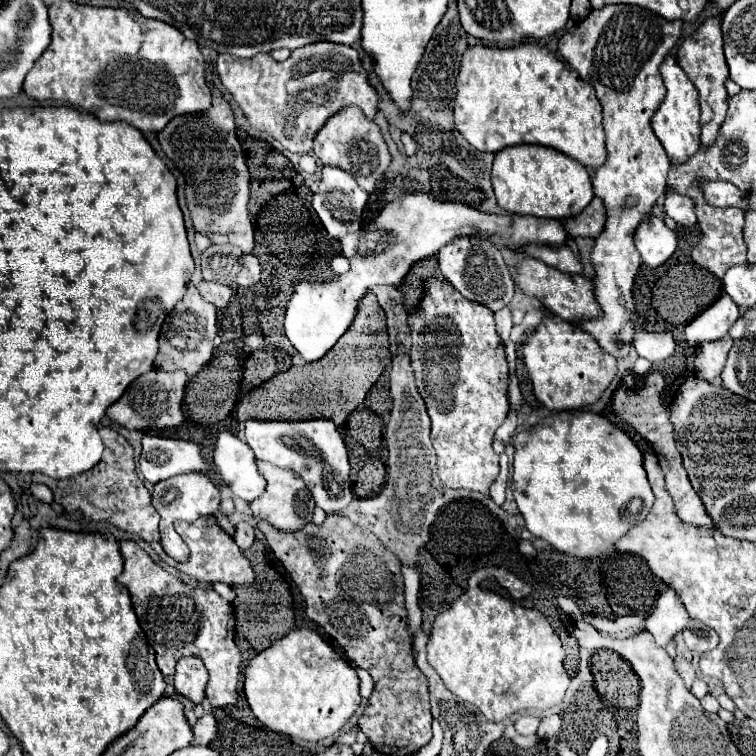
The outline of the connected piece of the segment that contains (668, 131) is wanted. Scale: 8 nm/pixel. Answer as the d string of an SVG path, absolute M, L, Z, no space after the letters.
M668 56L662 66L660 66L660 74L664 78L664 86L666 86L666 98L662 102L662 106L658 108L658 112L652 118L652 128L658 136L658 140L662 142L668 158L672 164L684 164L692 154L698 152L700 148L700 104L698 104L698 90L694 88L694 84L690 82L690 78L684 74L684 70L678 66L678 62Z

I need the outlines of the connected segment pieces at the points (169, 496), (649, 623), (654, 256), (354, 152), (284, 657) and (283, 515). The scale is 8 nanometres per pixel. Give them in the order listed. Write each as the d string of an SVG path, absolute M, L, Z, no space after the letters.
M188 472L188 474L178 474L178 476L172 476L168 480L154 484L152 500L154 500L154 508L158 510L161 517L159 529L165 552L178 562L186 562L190 552L181 537L175 532L173 523L176 520L192 522L200 516L216 514L218 504L220 504L220 490L212 484L212 480L204 472Z
M666 588L658 598L656 610L646 618L646 630L650 630L656 638L658 646L666 646L666 642L682 630L690 622L690 616L676 596L672 588Z
M646 216L634 232L634 244L642 256L642 262L650 268L664 264L678 246L676 234L658 216Z
M346 108L344 112L340 112L340 116L332 116L332 120L324 124L324 128L316 134L314 156L326 166L338 166L344 172L352 174L358 186L366 192L372 192L376 188L376 182L392 162L380 128L372 120L368 120L364 112L360 112L360 108Z
M306 628L292 630L284 638L276 640L270 648L256 654L244 670L244 694L254 716L274 732L310 742L318 742L336 734L352 718L362 700L358 684L360 680L356 668L350 662L342 660L316 632Z
M256 460L256 466L258 466L260 474L266 478L266 490L258 500L250 502L252 516L256 520L266 520L268 524L272 524L274 528L278 528L282 532L296 532L296 530L304 528L308 522L312 522L312 510L314 510L316 502L314 502L312 494L308 492L304 480L300 480L300 476L296 476L292 470L282 470L278 466L272 466L262 460Z

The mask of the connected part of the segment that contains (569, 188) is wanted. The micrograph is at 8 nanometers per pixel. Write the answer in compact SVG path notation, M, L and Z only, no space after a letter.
M534 144L508 146L496 152L492 168L492 186L498 206L508 214L530 214L556 220L580 214L594 198L590 176L580 162L548 146Z

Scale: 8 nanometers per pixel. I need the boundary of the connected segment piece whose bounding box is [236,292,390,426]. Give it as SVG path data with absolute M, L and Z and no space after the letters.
M366 292L360 298L360 306L358 306L358 314L356 314L354 322L350 324L348 332L334 344L334 348L328 352L328 356L324 356L324 360L318 360L316 364L292 366L288 372L276 374L274 376L274 392L272 392L272 386L270 386L270 392L266 392L266 382L262 386L254 388L252 392L248 392L236 406L240 424L244 424L248 418L252 418L252 420L294 420L294 422L310 420L310 418L330 418L340 426L348 418L348 414L352 414L364 402L368 390L376 384L380 374L390 364L390 354L388 354L388 360L386 358L384 358L384 362L380 360L382 358L382 342L388 342L386 314L384 314L382 306L378 304L376 296L372 292Z

